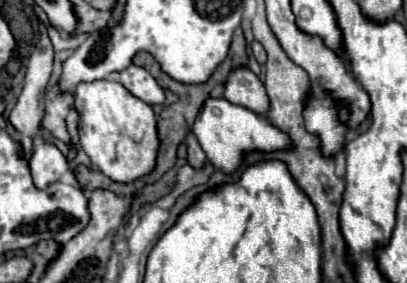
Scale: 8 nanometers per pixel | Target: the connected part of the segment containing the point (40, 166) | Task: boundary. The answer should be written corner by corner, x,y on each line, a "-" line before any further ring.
38,136
34,140
34,154
30,158
30,174
36,188
48,188
50,184
58,182
64,172
68,172
66,156
54,144
48,144
42,136

